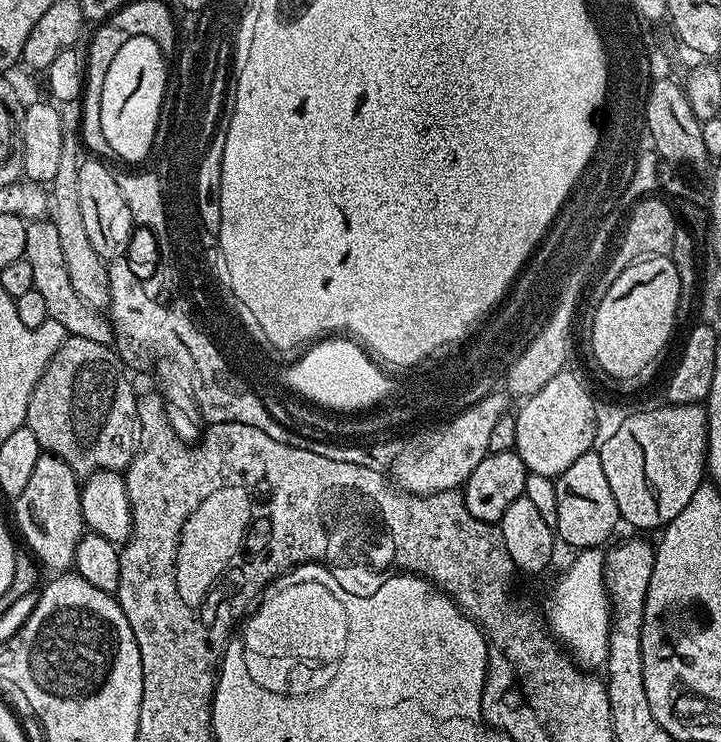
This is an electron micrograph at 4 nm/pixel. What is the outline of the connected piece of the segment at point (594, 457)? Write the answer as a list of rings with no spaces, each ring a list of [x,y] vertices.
[[[599,451],[582,454],[582,458],[577,458],[571,466],[566,466],[566,470],[562,475],[555,477],[555,481],[558,494],[558,522],[554,529],[555,535],[563,543],[565,540],[572,550],[607,545],[613,539],[612,531],[615,530],[616,524],[621,523],[621,518],[618,502],[614,502],[614,493],[610,491],[610,481],[602,470]]]

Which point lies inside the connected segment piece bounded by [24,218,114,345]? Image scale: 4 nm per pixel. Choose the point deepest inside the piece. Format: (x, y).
(43, 251)

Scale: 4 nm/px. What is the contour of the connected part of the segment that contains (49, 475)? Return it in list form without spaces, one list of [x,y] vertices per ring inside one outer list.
[[[41,451],[22,494],[14,498],[16,524],[24,535],[27,551],[52,574],[64,574],[76,563],[76,547],[86,531],[80,501],[81,481],[76,472],[53,452]]]

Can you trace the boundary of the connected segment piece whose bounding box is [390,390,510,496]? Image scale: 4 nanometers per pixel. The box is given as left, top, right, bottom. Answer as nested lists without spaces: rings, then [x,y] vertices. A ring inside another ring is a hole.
[[[493,390],[477,404],[455,413],[451,418],[448,418],[453,420],[448,420],[441,428],[436,428],[433,432],[426,433],[413,448],[406,449],[393,462],[392,476],[390,472],[391,483],[399,491],[408,493],[409,496],[429,496],[430,494],[445,492],[451,488],[459,489],[470,478],[474,466],[478,466],[478,462],[482,462],[482,458],[488,455],[490,434],[492,433],[494,422],[498,422],[498,418],[509,411],[508,403],[510,403],[509,397],[503,391]]]

